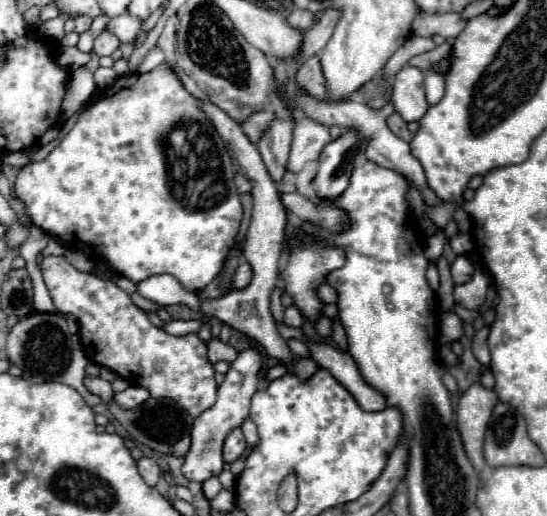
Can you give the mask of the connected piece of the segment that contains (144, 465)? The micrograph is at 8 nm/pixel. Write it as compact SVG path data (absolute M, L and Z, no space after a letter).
M140 457L138 461L136 461L136 465L138 465L138 471L140 471L140 475L142 475L142 479L148 483L148 485L156 485L158 483L158 477L160 477L160 467L158 467L158 463L152 459L152 457Z

